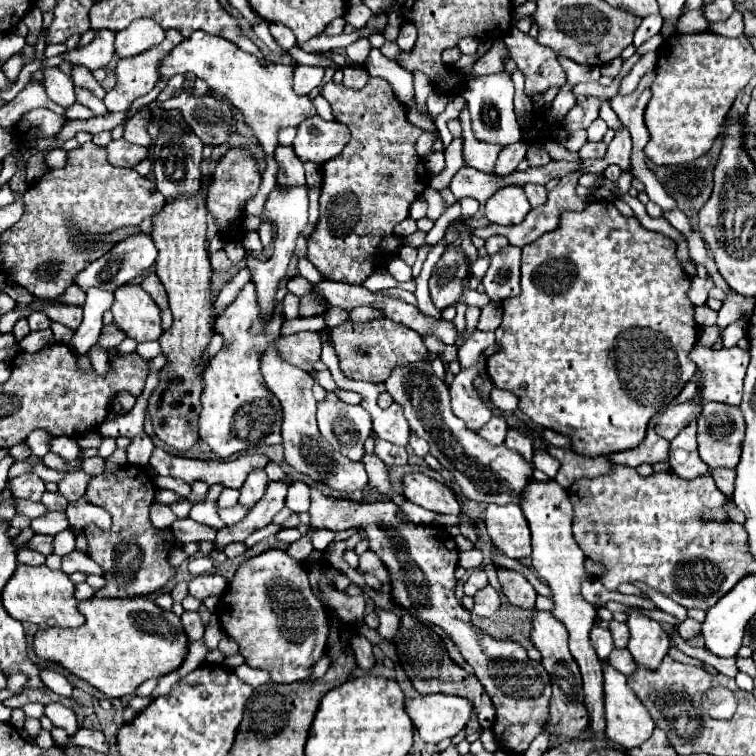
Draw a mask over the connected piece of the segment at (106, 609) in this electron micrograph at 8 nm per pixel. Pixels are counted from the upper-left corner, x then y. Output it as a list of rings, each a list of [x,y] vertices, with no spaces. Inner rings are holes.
[[[90,598],[78,602],[86,622],[80,628],[44,628],[38,630],[32,648],[40,660],[60,664],[70,674],[92,684],[108,698],[134,694],[148,678],[160,678],[176,670],[188,650],[180,618],[174,612],[164,612],[150,598],[106,600]]]

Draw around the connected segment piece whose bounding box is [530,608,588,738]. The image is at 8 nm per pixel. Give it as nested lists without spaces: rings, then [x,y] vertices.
[[[532,610],[532,630],[530,642],[542,654],[542,664],[552,680],[552,700],[550,700],[550,720],[548,730],[554,734],[564,734],[568,738],[576,738],[588,726],[588,714],[584,708],[584,692],[582,692],[582,676],[578,664],[574,662],[568,650],[568,630],[558,624],[558,620],[548,610]]]

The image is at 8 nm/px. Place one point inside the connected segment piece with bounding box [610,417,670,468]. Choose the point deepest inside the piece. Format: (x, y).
(654, 449)

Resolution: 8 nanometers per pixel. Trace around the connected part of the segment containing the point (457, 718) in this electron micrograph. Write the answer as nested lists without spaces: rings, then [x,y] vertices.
[[[424,694],[406,698],[404,708],[414,722],[418,736],[428,744],[456,736],[474,714],[468,700],[450,694]]]

